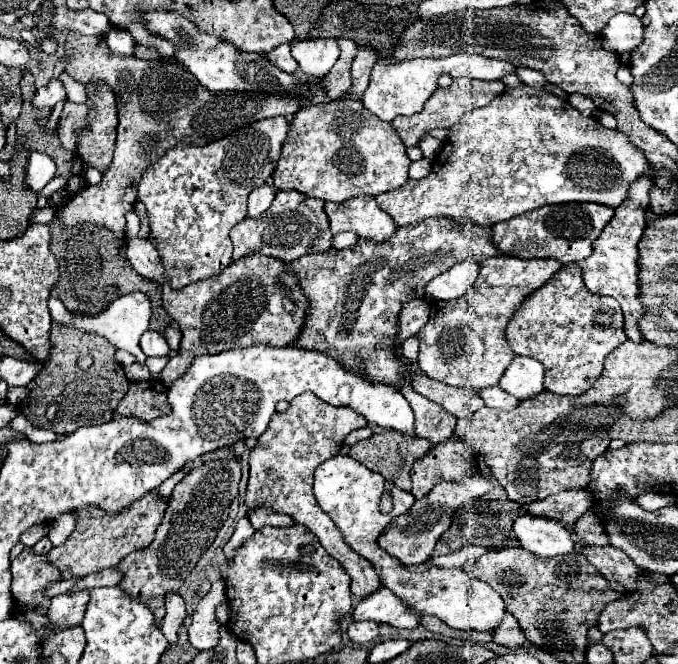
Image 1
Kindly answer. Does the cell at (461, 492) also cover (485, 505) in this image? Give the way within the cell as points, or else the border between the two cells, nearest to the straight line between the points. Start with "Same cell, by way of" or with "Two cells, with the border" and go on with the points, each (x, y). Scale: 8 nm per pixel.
Two cells, with the border (441, 539), (452, 523), (454, 512), (462, 504), (490, 493), (490, 490), (494, 488), (496, 483)

